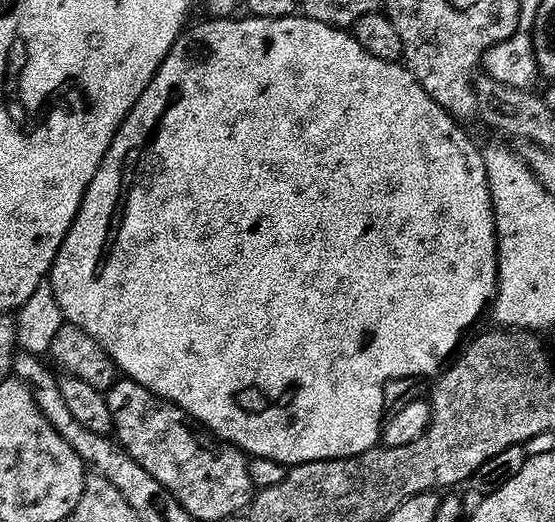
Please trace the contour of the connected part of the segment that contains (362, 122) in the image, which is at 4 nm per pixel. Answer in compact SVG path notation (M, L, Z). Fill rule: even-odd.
M235 16L205 21L199 26L191 25L183 33L172 52L168 52L152 84L148 84L144 96L140 96L140 100L118 129L110 151L104 156L92 184L86 190L72 228L66 233L64 244L54 261L54 269L48 275L49 285L54 288L61 317L69 325L88 332L92 340L99 342L106 349L106 355L129 381L148 388L158 398L180 407L215 438L237 446L243 454L255 454L258 458L279 462L282 468L303 466L309 462L327 462L333 458L359 458L361 454L375 449L381 443L382 427L385 426L386 419L395 410L421 395L418 393L422 390L422 382L433 383L443 373L447 363L463 349L462 337L485 314L487 317L494 299L498 296L498 233L494 231L494 205L490 199L486 159L483 151L478 151L477 144L462 131L465 129L444 108L437 106L432 96L428 96L428 92L424 92L422 85L414 79L412 71L397 62L376 60L376 56L364 52L364 48L360 48L360 44L354 39L353 33L345 29L317 23L305 16L284 19Z

